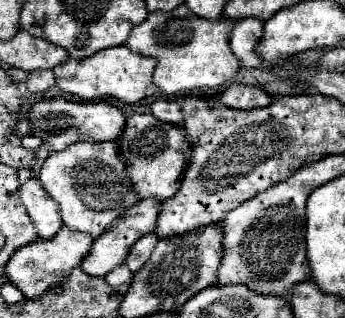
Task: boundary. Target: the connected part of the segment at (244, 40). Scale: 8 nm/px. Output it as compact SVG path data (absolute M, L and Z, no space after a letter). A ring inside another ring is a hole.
M253 17L241 19L233 27L229 45L231 45L231 51L235 53L235 57L245 67L259 67L259 69L267 67L267 65L261 65L261 59L255 53L255 45L261 37L261 29L263 29L263 21L253 19Z

